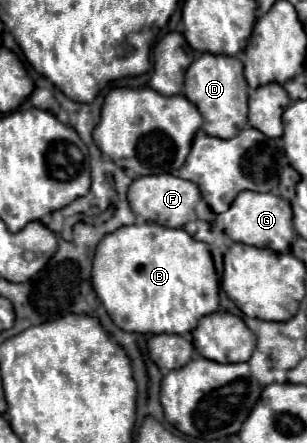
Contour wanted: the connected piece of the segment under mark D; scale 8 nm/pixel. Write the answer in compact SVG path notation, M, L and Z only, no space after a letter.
M203 54L185 74L185 96L199 108L203 116L203 130L209 136L233 138L247 126L247 82L243 78L243 64L233 56Z

